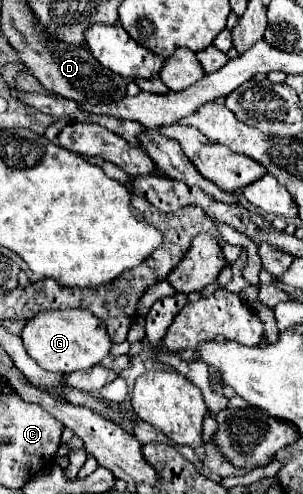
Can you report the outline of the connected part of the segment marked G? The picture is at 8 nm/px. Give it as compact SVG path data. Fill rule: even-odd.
M50 310L42 312L30 320L22 330L22 342L30 358L34 358L44 370L70 374L76 370L88 370L100 364L108 356L112 340L106 326L90 310Z

